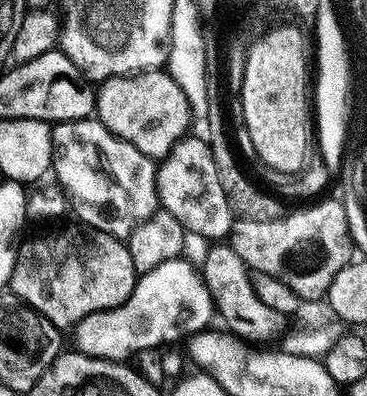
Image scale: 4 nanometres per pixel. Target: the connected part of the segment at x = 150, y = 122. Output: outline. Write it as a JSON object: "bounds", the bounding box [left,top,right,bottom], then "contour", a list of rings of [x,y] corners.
{"bounds":[97,70,193,158],"contour":[[[163,70],[111,76],[102,81],[97,88],[97,119],[113,135],[152,158],[167,156],[176,140],[184,139],[188,135],[187,127],[193,124],[191,107],[181,88]]]}

